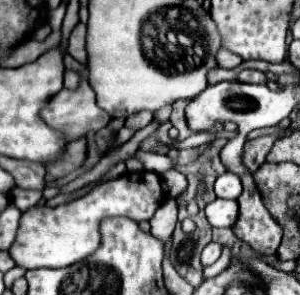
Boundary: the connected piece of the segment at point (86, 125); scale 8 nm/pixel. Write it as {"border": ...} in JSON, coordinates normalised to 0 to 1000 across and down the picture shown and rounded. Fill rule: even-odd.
{"border":[[[290,234],[270,247],[277,261],[257,302],[203,302],[137,376],[143,410],[217,444],[237,478],[290,458],[297,444],[330,444],[370,410],[370,390],[317,342],[317,308],[297,288]]]}

